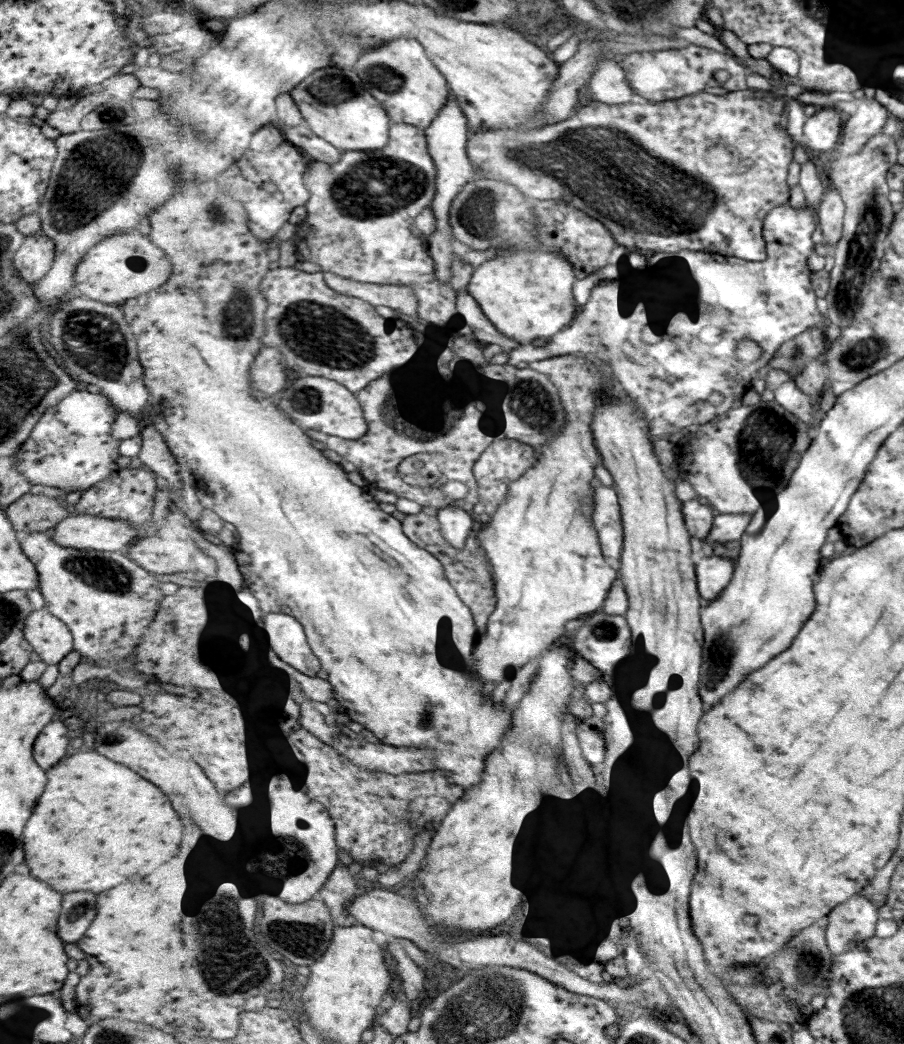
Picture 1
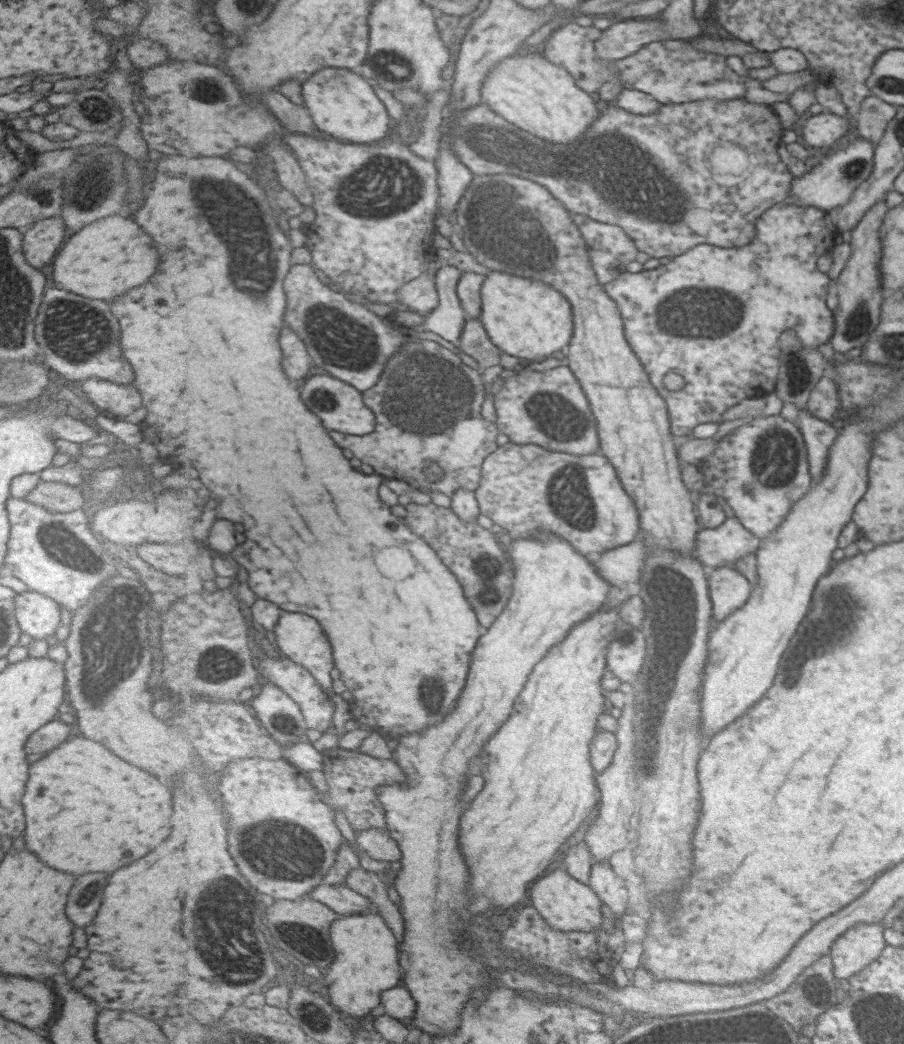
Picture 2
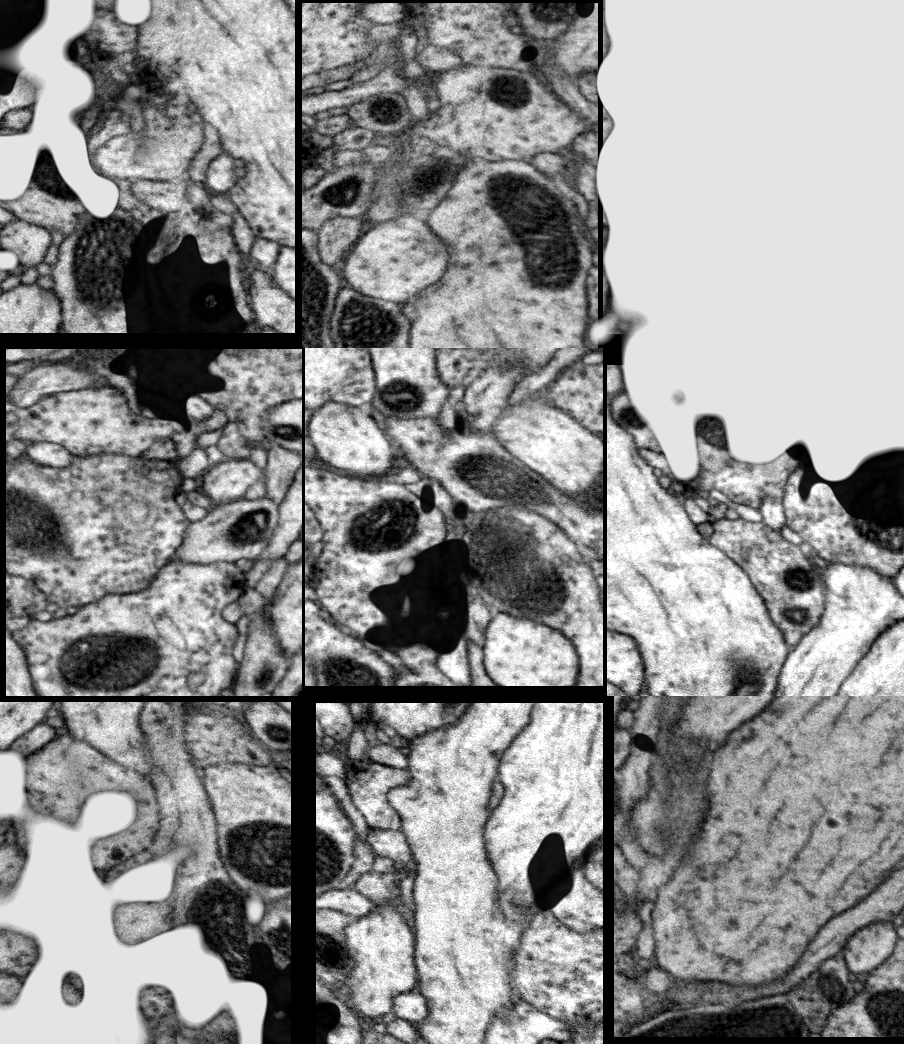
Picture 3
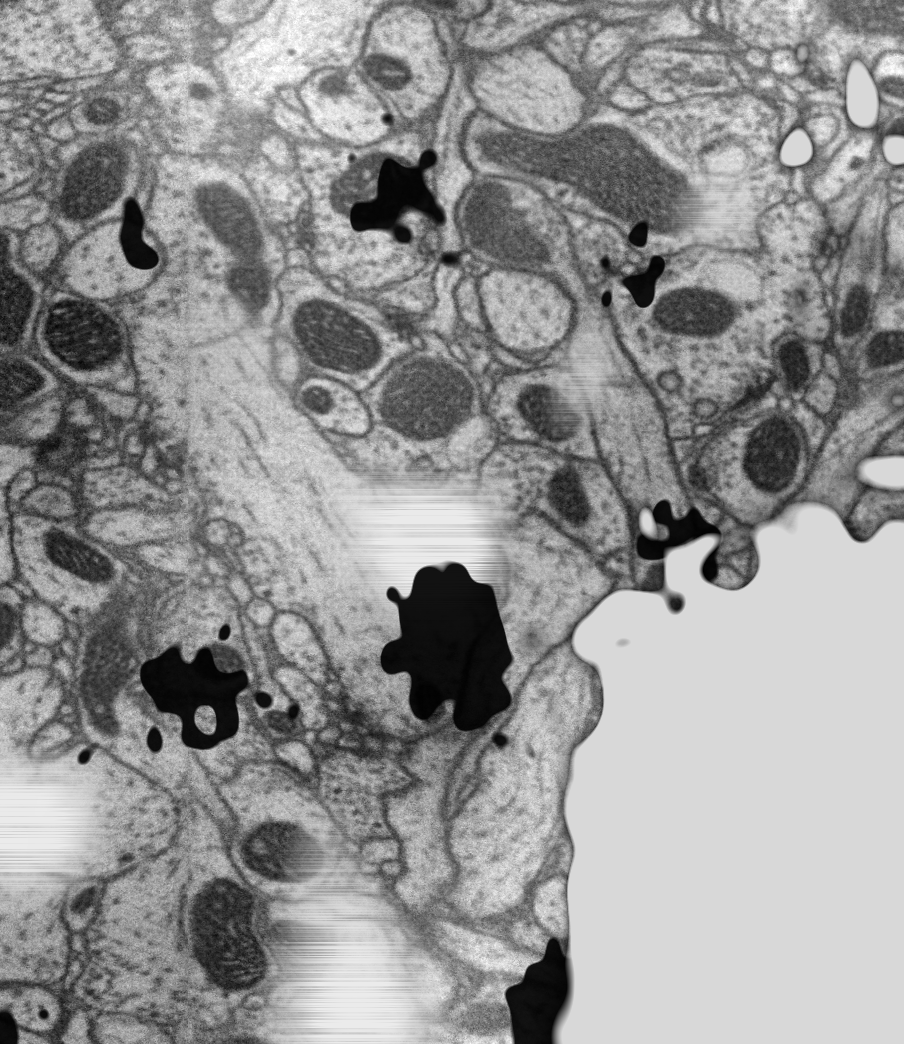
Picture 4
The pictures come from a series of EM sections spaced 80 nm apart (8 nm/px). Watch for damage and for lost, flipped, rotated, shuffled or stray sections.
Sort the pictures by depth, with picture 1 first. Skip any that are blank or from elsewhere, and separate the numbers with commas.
1, 4, 2, 3

